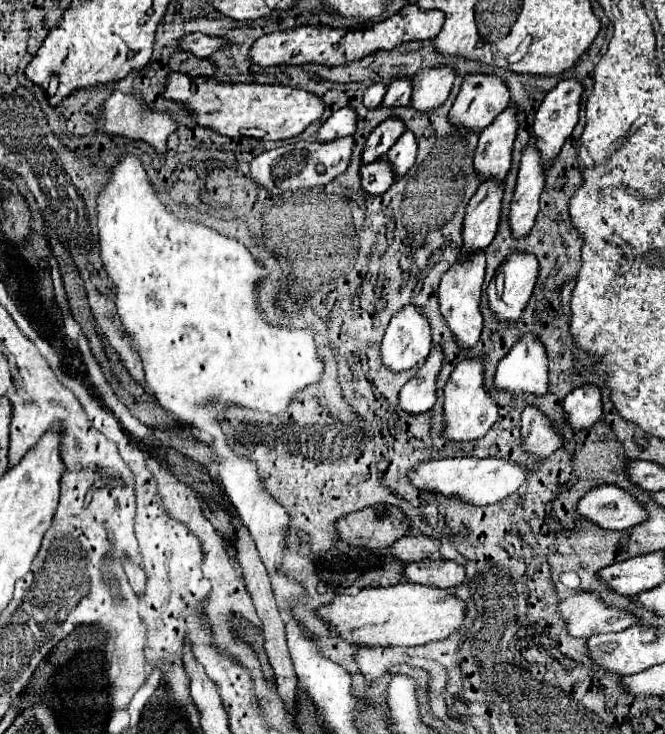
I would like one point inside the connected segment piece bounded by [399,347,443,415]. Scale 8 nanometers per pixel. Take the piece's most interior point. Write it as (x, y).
(418, 395)

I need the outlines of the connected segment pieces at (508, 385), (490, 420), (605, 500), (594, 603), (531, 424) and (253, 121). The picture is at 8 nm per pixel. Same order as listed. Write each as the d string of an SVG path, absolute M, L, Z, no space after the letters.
M531 333L523 335L519 343L513 345L513 349L507 353L507 357L499 361L493 385L499 391L509 393L513 397L531 395L529 399L533 399L533 397L543 397L547 393L547 353L543 351L543 345L539 343L539 339L535 339L535 335Z
M465 359L461 361L455 371L451 373L445 389L445 403L443 403L443 431L441 435L449 441L475 441L481 439L497 421L497 405L483 391L483 363L479 359Z
M615 485L591 489L575 509L583 519L607 531L625 531L647 519L647 511L629 493Z
M579 593L563 599L557 605L557 613L565 621L565 629L571 637L591 637L599 633L623 631L637 623L629 613L623 613L615 607L607 607L593 593Z
M525 407L521 415L521 449L533 455L537 461L547 459L561 447L561 437L551 427L551 421L535 407Z
M169 73L167 87L163 91L165 99L181 103L197 125L207 127L219 135L231 139L241 137L243 129L263 129L267 141L285 141L303 133L303 129L323 115L323 103L317 95L309 95L303 89L283 87L283 85L255 85L255 83L215 83L207 77L187 77L183 73Z

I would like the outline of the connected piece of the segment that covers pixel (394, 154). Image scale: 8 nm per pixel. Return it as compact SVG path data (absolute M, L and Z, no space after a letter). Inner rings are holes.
M405 131L397 143L389 149L385 155L385 161L391 165L395 181L399 181L415 163L415 153L417 153L417 141L411 135L411 131Z

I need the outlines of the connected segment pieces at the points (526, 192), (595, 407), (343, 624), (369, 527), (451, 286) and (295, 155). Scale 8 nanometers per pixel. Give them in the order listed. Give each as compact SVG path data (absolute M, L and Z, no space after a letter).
M527 147L521 157L517 187L509 211L509 227L515 239L525 239L531 231L539 211L539 195L543 191L543 183L545 183L545 171L543 167L539 167L535 151Z
M595 385L577 387L563 401L565 421L573 431L591 429L603 415L601 391Z
M399 583L391 587L377 587L377 589L361 589L355 593L339 593L331 603L319 607L317 617L325 621L337 635L351 643L351 645L367 645L367 647L415 647L425 645L429 641L441 641L455 633L463 623L463 607L465 603L459 601L447 589L423 587L417 583Z
M391 505L367 507L365 511L349 513L335 521L335 531L341 541L365 549L387 549L397 539L407 535L405 515Z
M475 255L475 259L467 259L467 263L455 263L443 277L437 289L439 297L439 311L445 317L455 341L463 349L471 349L477 345L481 329L483 329L483 317L479 311L479 299L481 299L481 285L485 277L485 255Z
M353 137L335 139L335 143L317 143L317 141L289 141L277 149L265 151L251 161L251 181L259 187L267 189L271 195L281 195L285 191L313 189L319 185L327 185L337 175L341 175L353 151Z

